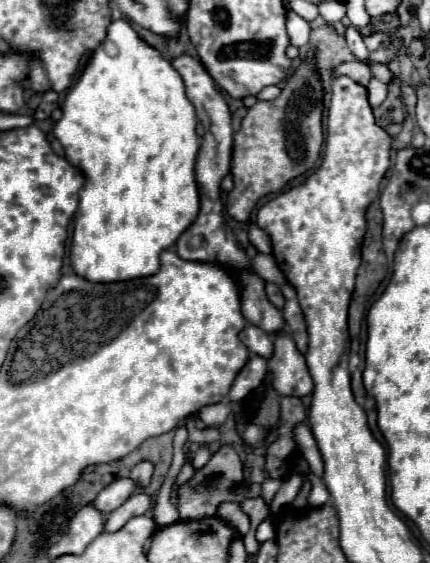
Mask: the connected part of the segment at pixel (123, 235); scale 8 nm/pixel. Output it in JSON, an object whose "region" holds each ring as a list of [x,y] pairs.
{"region":[[[113,21],[107,27],[105,43],[95,49],[81,77],[69,87],[63,117],[53,129],[65,147],[69,163],[85,175],[69,255],[77,275],[91,283],[115,283],[149,277],[159,271],[161,251],[173,247],[199,213],[199,191],[195,183],[199,137],[195,125],[195,109],[185,95],[181,75],[157,49],[141,41],[127,21]]]}

